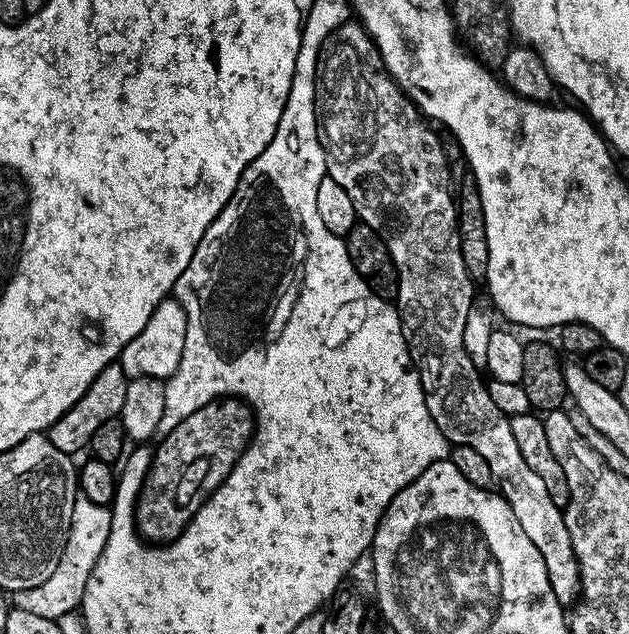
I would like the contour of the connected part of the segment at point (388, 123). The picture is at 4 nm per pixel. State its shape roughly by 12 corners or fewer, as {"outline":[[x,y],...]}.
{"outline":[[357,21],[324,47],[329,178],[396,269],[428,412],[486,458],[556,600],[572,540],[466,351],[437,129]]}

